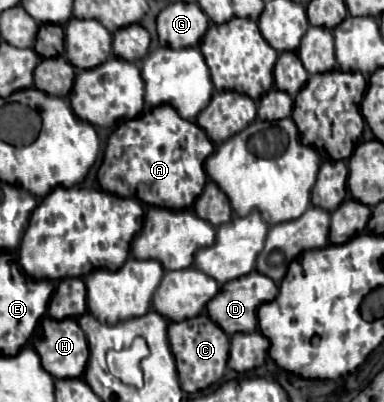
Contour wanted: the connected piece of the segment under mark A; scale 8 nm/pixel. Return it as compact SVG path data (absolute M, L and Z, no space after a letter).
M155 106L119 124L109 136L97 180L103 190L119 196L135 196L145 206L185 210L193 206L207 182L203 162L211 152L213 144L197 124L181 118L171 106Z

